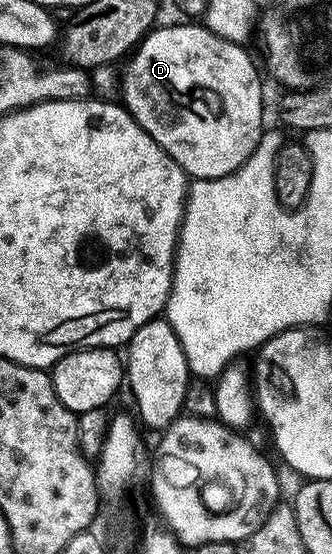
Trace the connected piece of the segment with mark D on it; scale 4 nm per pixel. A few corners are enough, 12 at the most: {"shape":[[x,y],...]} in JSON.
{"shape":[[154,28],[119,78],[129,115],[190,179],[258,153],[242,43]]}

